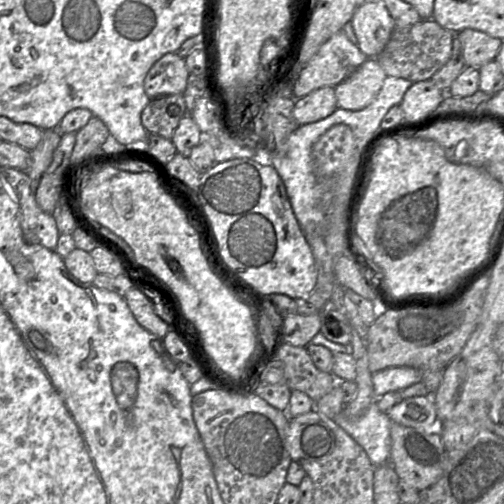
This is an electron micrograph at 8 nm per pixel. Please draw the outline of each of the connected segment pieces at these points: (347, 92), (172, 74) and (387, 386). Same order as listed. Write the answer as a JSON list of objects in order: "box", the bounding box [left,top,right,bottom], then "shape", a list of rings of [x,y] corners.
[{"box":[335,58,386,111],"shape":[[[367,58],[335,89],[337,107],[359,111],[369,106],[377,97],[386,73],[375,58]]]},{"box":[144,52,189,99],"shape":[[[176,52],[163,55],[148,71],[144,90],[149,99],[173,94],[183,94],[189,71],[185,60]]]},{"box":[372,367,422,398],"shape":[[[391,367],[372,374],[375,398],[397,392],[422,381],[421,372],[411,367]]]}]

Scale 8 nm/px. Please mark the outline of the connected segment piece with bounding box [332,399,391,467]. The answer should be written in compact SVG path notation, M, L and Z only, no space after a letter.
M376 399L358 419L347 419L341 412L332 420L364 449L374 467L390 463L391 420L378 409Z

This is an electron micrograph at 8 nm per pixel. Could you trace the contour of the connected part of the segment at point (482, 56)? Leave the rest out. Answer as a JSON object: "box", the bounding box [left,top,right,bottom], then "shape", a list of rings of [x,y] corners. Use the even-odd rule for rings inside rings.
{"box":[457,28,503,69],"shape":[[[471,28],[460,31],[457,36],[462,45],[466,66],[476,69],[495,60],[503,43],[498,38]]]}

